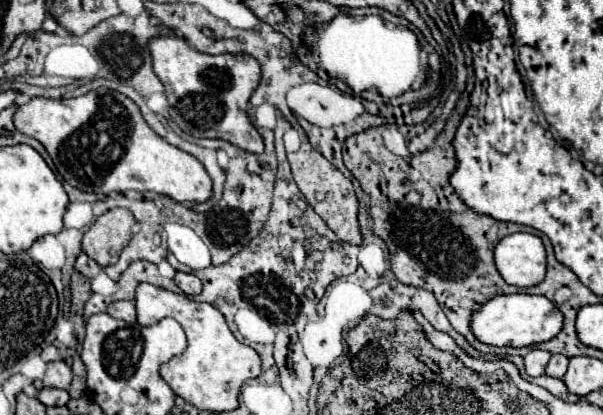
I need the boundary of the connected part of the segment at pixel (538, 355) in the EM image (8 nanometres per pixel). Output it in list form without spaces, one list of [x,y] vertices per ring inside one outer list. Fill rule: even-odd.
[[[530,350],[526,356],[524,356],[524,366],[526,366],[526,372],[530,374],[530,376],[542,376],[544,374],[544,368],[546,368],[546,364],[548,364],[548,360],[550,360],[550,352],[546,352],[546,350]]]

